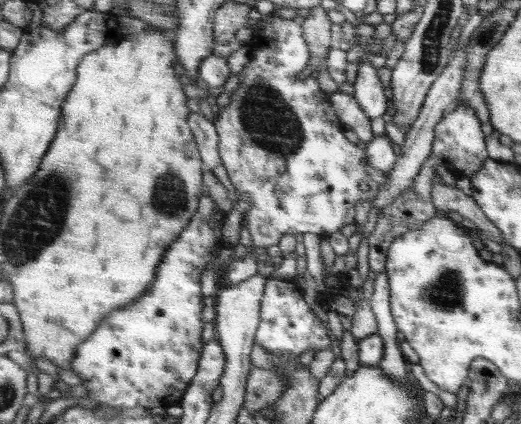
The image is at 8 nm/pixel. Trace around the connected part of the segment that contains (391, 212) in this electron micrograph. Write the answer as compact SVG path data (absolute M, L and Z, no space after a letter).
M429 155L424 162L418 175L414 178L411 187L406 188L399 196L396 196L387 206L381 207L375 230L367 237L369 243L368 264L371 275L386 269L386 256L390 244L406 232L419 228L426 220L437 216L438 212L432 203L430 192L435 180L436 167L439 160L433 155Z

